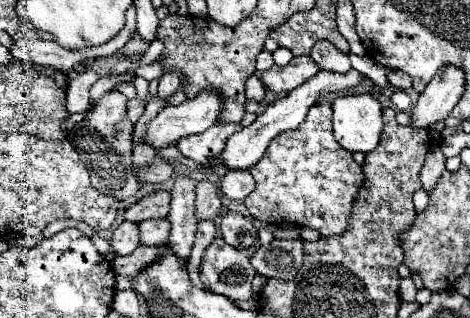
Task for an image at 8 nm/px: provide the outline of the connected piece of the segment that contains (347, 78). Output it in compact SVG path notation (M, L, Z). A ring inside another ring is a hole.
M350 69L348 73L334 73L334 71L318 71L310 81L302 83L298 89L290 91L286 97L270 103L264 113L260 113L256 117L256 121L248 127L244 127L240 133L234 133L228 143L226 143L226 149L222 151L222 155L218 157L218 161L212 161L212 163L226 163L228 169L248 169L252 167L254 163L258 163L258 159L264 155L268 143L272 137L276 137L278 133L282 131L288 131L288 129L296 129L304 119L306 119L306 113L308 109L318 103L320 97L328 95L328 93L334 93L334 91L344 91L344 89L352 89L356 85L360 85L362 81L366 79L364 73L356 71L356 69Z

